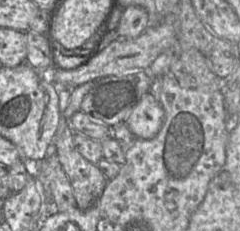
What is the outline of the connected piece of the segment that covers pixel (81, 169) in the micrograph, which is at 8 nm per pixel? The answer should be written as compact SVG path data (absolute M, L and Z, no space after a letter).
M61 117L54 144L56 155L72 186L77 208L87 210L96 204L108 182L97 164L85 159L75 148L75 131Z

